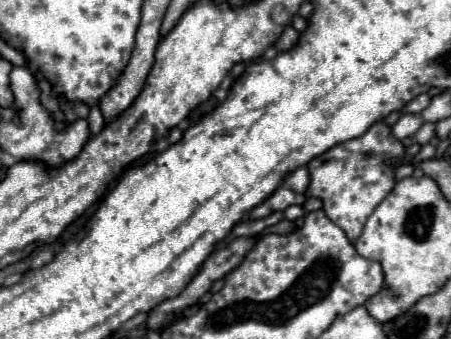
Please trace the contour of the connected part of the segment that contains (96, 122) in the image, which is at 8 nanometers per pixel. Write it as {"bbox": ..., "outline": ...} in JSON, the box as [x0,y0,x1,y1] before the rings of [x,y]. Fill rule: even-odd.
{"bbox":[87,105,105,136],"outline":[[[98,105],[94,106],[90,110],[91,111],[88,116],[89,119],[87,119],[87,120],[88,120],[91,135],[94,136],[103,129],[105,120],[103,119],[103,116],[102,116],[101,112],[99,111],[100,108]]]}

